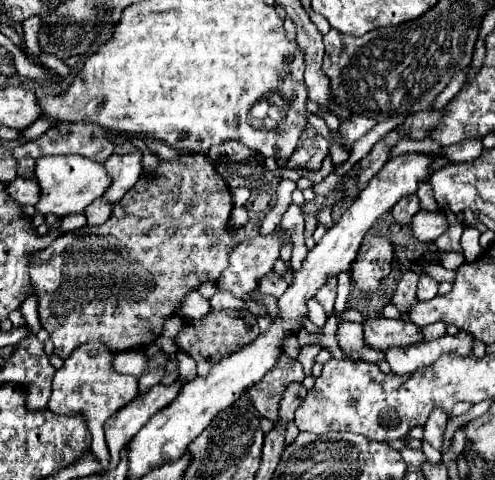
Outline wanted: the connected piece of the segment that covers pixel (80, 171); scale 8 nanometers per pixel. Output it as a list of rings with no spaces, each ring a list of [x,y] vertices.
[[[41,156],[35,164],[35,176],[41,188],[35,210],[41,214],[55,214],[59,218],[83,212],[93,200],[97,200],[105,192],[111,182],[103,164],[83,156]]]

